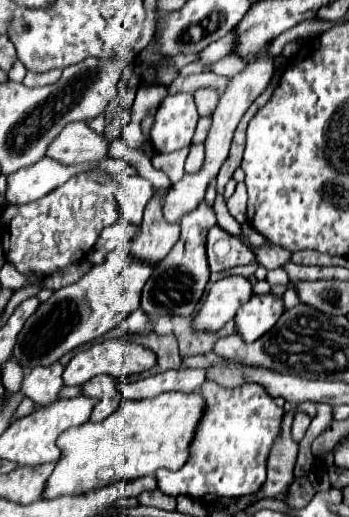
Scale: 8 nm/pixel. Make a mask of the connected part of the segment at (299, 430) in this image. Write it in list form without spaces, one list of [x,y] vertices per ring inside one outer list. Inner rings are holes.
[[[296,413],[294,415],[294,421],[292,421],[292,437],[294,437],[294,441],[300,441],[304,437],[308,425],[310,425],[310,417],[306,413]]]

